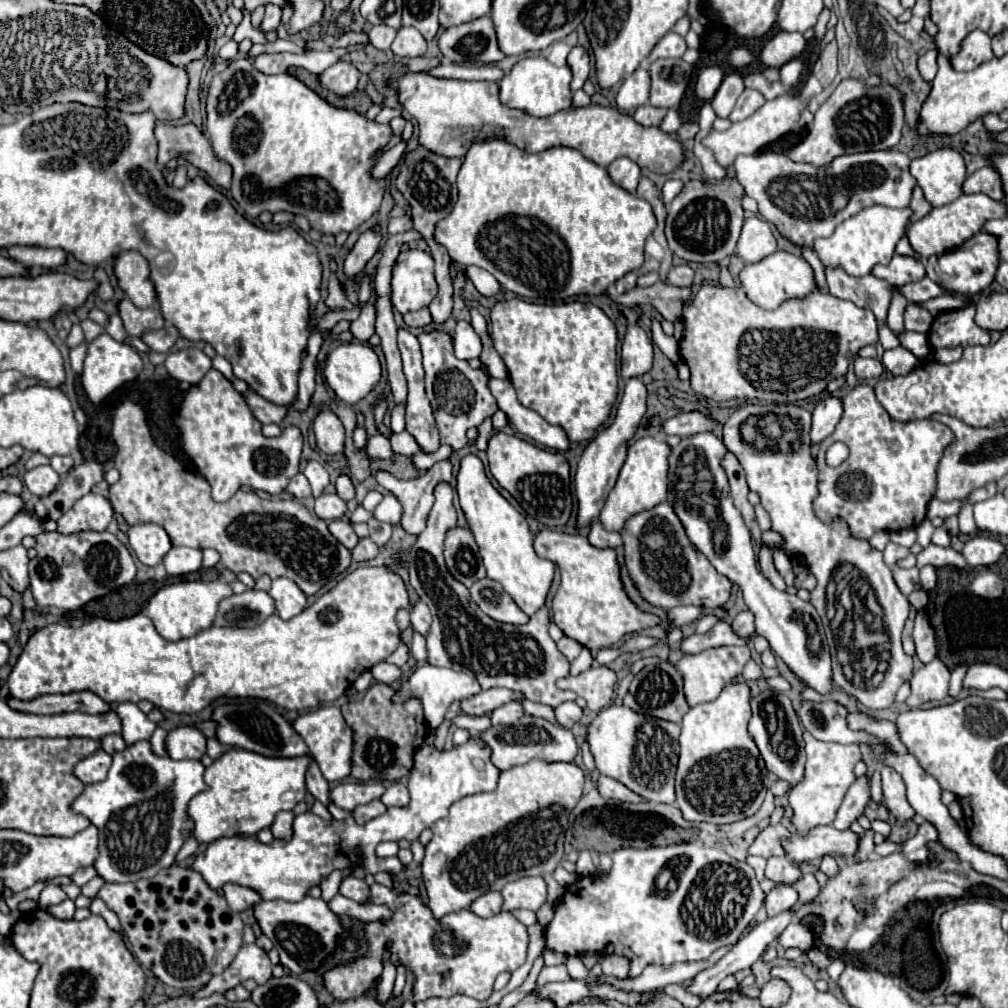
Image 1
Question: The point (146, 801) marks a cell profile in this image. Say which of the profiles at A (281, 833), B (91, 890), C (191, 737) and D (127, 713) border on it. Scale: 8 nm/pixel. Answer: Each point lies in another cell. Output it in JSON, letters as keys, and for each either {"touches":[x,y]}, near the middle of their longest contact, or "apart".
{"A":"apart","B":{"touches":[102,877]},"C":{"touches":[182,759]},"D":{"touches":[137,741]}}

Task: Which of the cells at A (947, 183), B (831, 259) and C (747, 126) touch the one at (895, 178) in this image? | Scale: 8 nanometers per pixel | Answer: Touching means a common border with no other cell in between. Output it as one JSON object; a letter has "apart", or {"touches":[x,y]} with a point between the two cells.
{"A":{"touches":[911,173]},"B":{"touches":[854,215]},"C":{"touches":[740,155]}}

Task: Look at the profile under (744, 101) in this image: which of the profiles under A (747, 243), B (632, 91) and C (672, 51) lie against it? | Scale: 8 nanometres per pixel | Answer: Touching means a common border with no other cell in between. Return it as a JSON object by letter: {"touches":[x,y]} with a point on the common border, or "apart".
{"A":"apart","B":"apart","C":"apart"}

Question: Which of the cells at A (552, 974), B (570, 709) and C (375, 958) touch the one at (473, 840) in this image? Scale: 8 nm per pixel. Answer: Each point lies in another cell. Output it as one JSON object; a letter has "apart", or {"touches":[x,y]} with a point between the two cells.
{"A":"apart","B":"apart","C":{"touches":[445,914]}}

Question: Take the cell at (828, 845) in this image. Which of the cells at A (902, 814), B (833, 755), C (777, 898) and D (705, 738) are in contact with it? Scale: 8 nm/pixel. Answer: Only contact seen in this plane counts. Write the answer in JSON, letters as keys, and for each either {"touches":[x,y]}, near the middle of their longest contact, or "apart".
{"A":"apart","B":{"touches":[811,829]},"C":"apart","D":"apart"}

